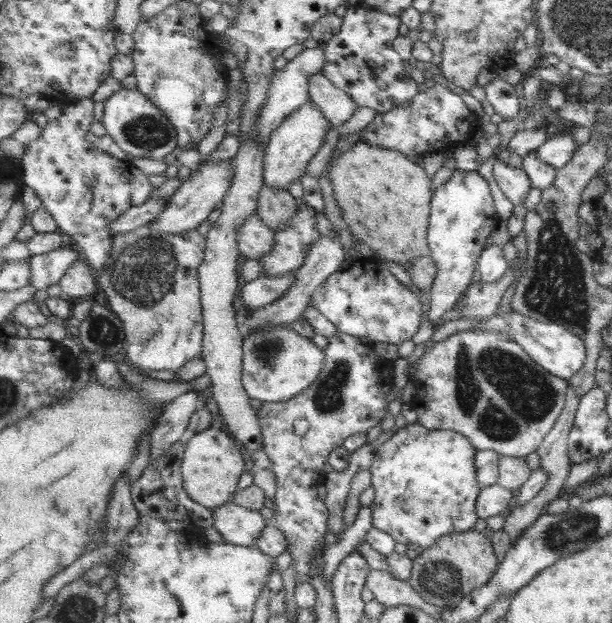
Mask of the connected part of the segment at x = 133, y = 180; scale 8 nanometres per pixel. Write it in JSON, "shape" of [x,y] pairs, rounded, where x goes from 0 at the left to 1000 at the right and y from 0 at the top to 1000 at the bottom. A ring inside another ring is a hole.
{"shape":[[[150,156],[113,164],[92,193],[77,196],[67,218],[46,230],[34,262],[39,291],[70,318],[72,331],[93,352],[98,372],[123,385],[157,438],[168,438],[178,432],[188,403],[181,360],[214,334],[240,326],[255,300],[214,255],[185,252],[142,226],[139,217],[155,191],[154,165]]]}

